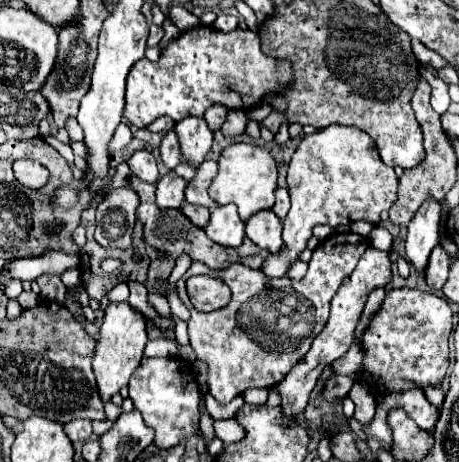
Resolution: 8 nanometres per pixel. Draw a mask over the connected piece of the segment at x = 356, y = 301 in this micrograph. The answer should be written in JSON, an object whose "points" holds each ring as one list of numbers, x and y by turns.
{"points":[[368,246,366,252,362,254,362,260,358,262,356,270,346,276,346,280,342,282,342,286,338,288,334,300,332,300,332,310,330,310,330,318,328,324,324,326,324,330,314,338,314,344,310,348,310,352,284,376,282,382,278,382,272,390,276,390,282,398,280,406,282,406,282,424,290,424,290,420,294,420,308,404,308,396,312,392,312,388,316,386,320,374,324,372,326,366,330,366,330,362,334,362,336,358,344,356,350,346,354,344,354,332,356,332,356,324,360,320,360,314,364,310,366,298,368,294,378,288,378,286,386,286,392,278,390,272,390,254,382,252,374,246]]}

